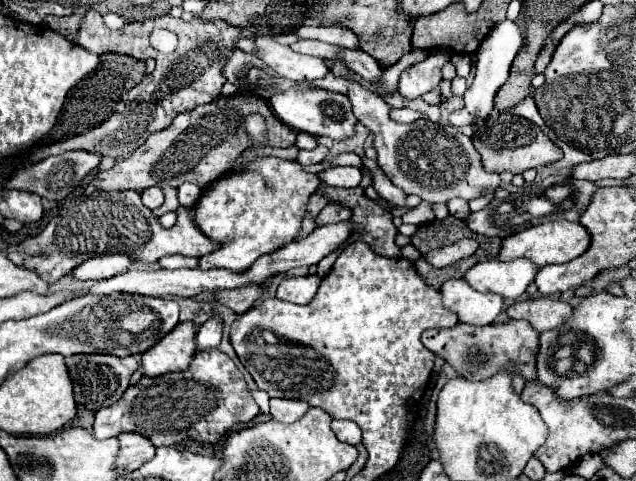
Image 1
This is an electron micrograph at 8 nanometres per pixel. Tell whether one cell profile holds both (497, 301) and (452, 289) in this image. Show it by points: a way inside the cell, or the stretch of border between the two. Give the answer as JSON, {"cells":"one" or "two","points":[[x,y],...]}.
{"cells":"one","points":[[494,306]]}

